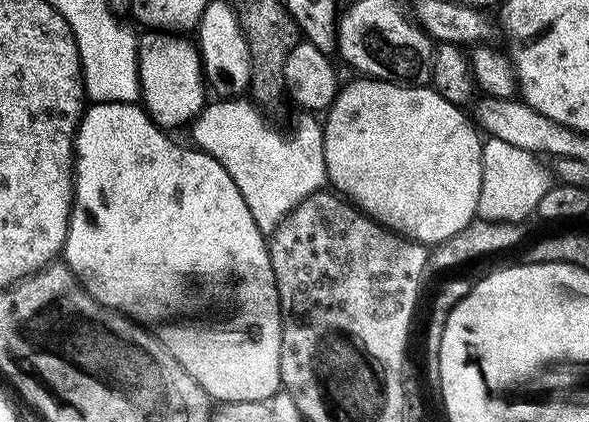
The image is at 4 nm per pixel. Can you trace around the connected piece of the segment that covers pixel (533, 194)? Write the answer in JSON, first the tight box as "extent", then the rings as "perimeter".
{"extent":[477,137,554,222],"perimeter":[[[488,137],[482,144],[480,196],[477,216],[492,222],[525,222],[537,212],[548,189],[554,185],[553,174],[539,164],[530,151],[518,149],[508,141]]]}

